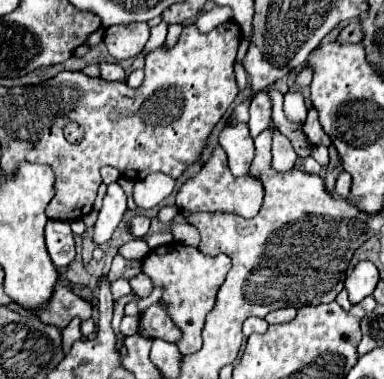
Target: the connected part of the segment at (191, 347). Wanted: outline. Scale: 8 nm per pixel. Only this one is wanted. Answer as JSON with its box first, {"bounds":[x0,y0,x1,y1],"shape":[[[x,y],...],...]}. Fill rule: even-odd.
{"bounds":[141,241,231,355],"shape":[[[179,241],[169,245],[161,245],[147,253],[143,259],[141,271],[151,279],[153,287],[163,287],[161,303],[167,309],[171,321],[179,327],[181,339],[175,341],[181,355],[191,355],[201,349],[201,331],[207,313],[215,305],[215,297],[219,287],[225,281],[227,271],[231,269],[231,259],[227,255],[205,255],[197,247],[187,247]]]}

